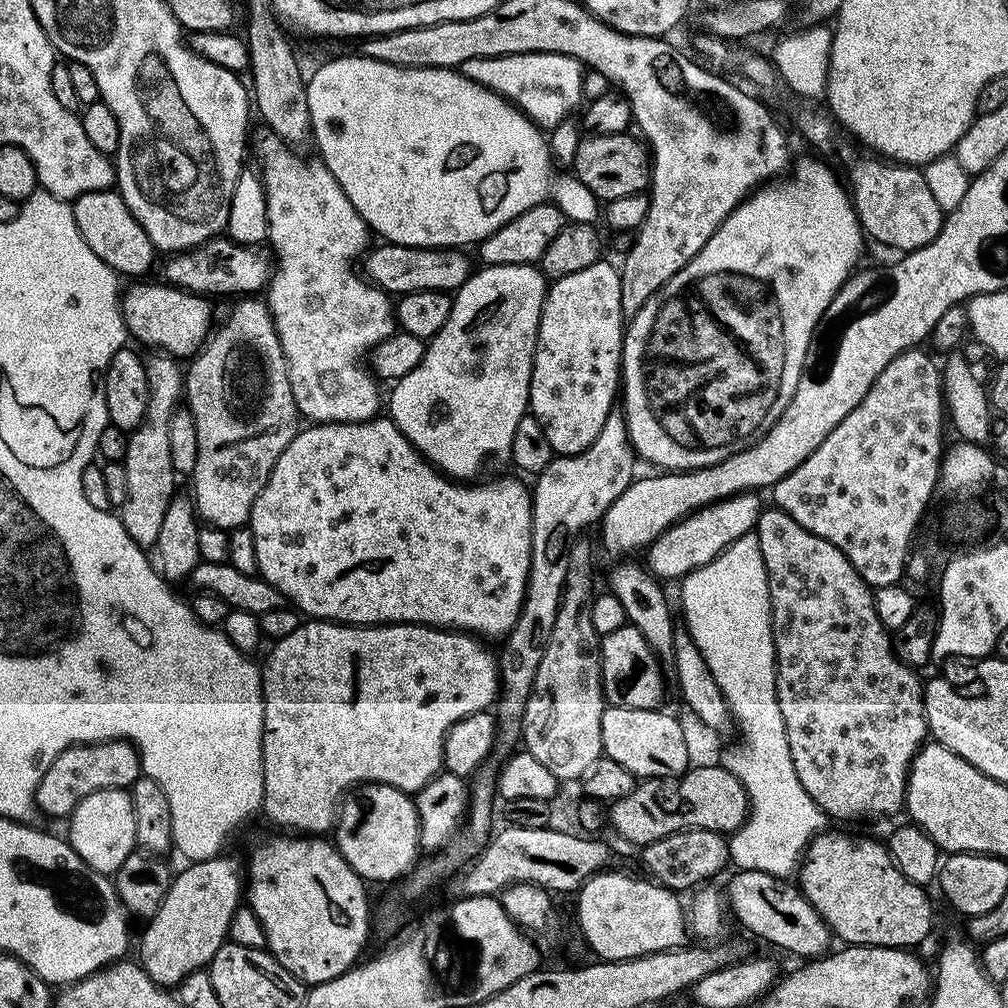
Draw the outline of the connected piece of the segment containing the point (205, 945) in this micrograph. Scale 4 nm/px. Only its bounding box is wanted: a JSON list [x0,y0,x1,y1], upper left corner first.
[139,854,246,986]

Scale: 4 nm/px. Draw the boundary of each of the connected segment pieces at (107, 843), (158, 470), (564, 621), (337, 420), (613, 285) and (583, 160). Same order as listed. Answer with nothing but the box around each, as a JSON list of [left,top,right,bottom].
[[67,788,137,874],[118,354,185,550],[520,534,605,782],[256,134,394,424],[528,263,626,456],[570,132,650,202]]

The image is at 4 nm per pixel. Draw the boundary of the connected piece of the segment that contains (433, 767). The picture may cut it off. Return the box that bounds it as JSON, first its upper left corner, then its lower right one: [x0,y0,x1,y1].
[260,619,502,834]

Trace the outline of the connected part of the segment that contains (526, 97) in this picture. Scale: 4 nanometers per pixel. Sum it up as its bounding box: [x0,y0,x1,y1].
[458,52,585,130]

